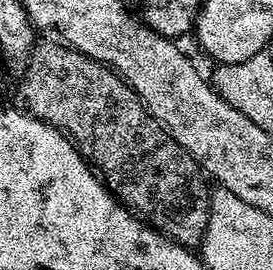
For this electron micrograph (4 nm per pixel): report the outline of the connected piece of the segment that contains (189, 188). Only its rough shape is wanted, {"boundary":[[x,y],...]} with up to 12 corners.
{"boundary":[[37,42],[21,106],[201,248],[207,176],[117,71]]}

